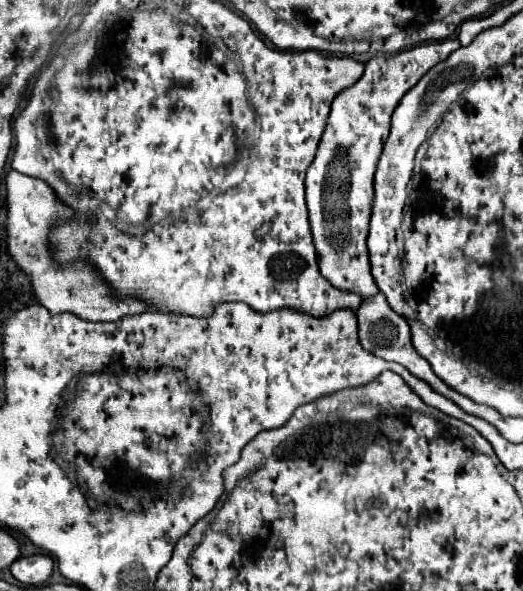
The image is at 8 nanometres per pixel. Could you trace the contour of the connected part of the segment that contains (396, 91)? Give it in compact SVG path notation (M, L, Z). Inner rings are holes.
M458 38L420 44L390 56L374 56L366 62L362 78L342 90L334 102L320 138L318 152L306 174L306 202L310 228L318 254L320 274L338 290L358 294L368 300L378 294L368 262L368 218L374 194L374 170L382 154L382 144L390 132L390 116L402 96L438 62L446 60L460 48ZM348 158L348 162L346 162ZM346 166L348 166L348 206L346 200ZM348 210L348 214L346 214Z

